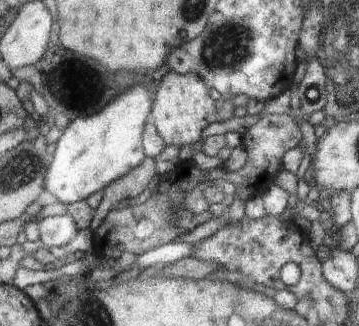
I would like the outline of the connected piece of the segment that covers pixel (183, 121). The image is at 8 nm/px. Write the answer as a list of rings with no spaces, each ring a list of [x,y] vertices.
[[[171,72],[169,76],[165,76],[159,88],[159,98],[155,102],[153,115],[167,146],[177,146],[180,149],[184,145],[194,145],[201,138],[203,128],[209,126],[211,122],[216,122],[217,104],[211,98],[207,87],[206,81],[193,72],[183,76]]]

